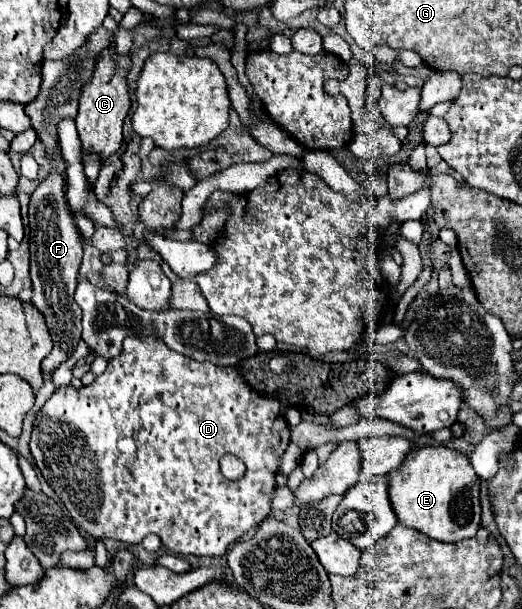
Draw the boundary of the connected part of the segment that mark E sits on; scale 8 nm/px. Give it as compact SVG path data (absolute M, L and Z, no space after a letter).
M413 446L403 468L389 474L389 498L401 524L439 542L461 542L475 536L481 524L479 484L465 454L447 446Z

